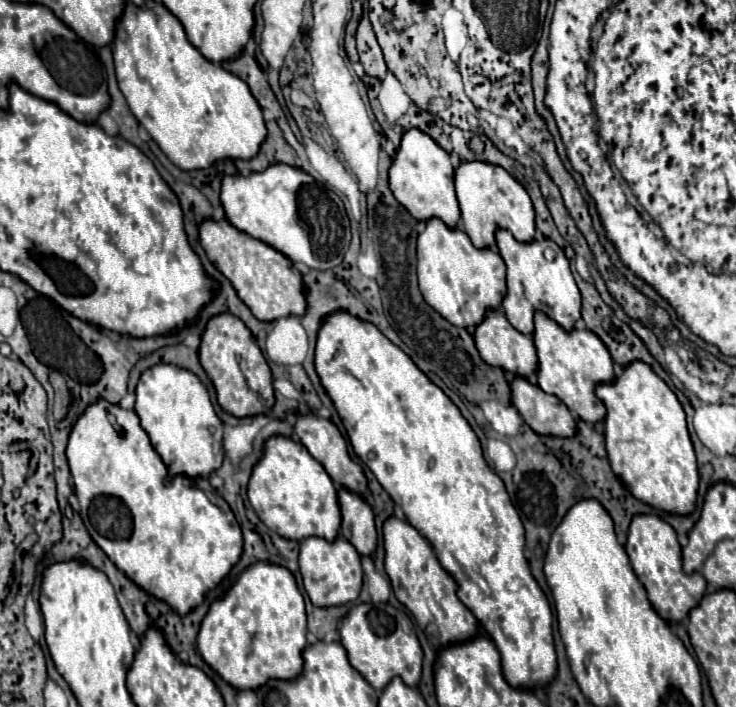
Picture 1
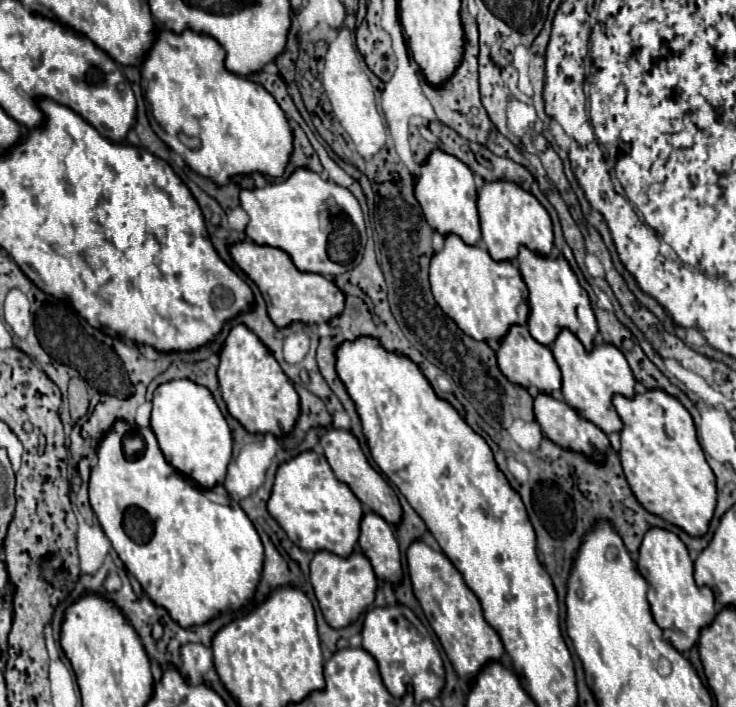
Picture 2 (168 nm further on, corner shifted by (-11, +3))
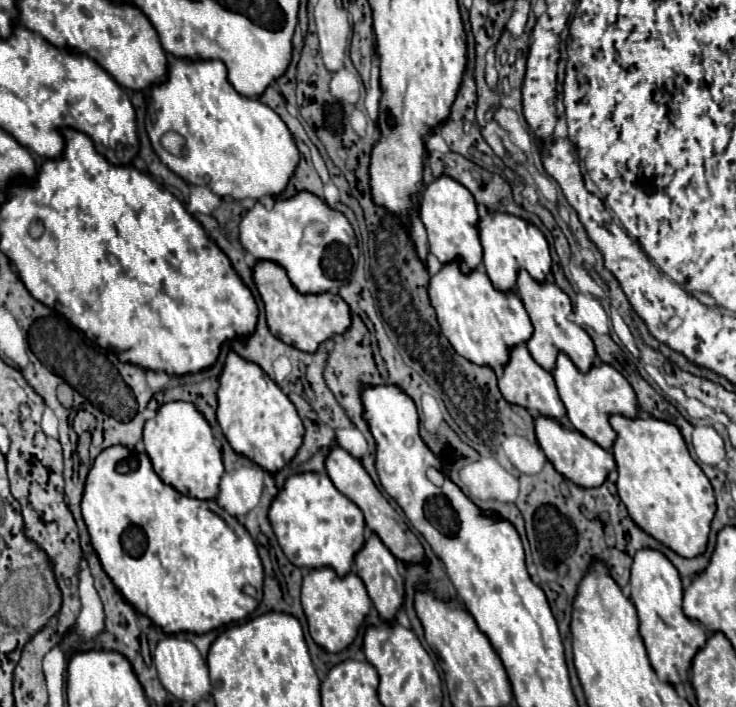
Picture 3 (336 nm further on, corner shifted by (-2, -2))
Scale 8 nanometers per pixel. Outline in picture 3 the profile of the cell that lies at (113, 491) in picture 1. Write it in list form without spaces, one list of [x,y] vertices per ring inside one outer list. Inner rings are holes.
[[[113,445],[109,449],[105,449],[103,453],[97,455],[89,475],[87,475],[87,481],[85,481],[85,491],[83,491],[83,501],[81,501],[81,513],[83,513],[83,519],[85,519],[85,525],[89,529],[89,537],[91,537],[91,543],[101,559],[101,565],[105,569],[105,573],[113,579],[115,587],[119,589],[119,593],[137,609],[141,611],[143,615],[147,615],[155,625],[159,625],[167,635],[169,633],[207,633],[211,629],[217,629],[217,627],[223,627],[223,625],[229,625],[229,623],[235,623],[235,621],[243,621],[247,619],[257,603],[263,595],[263,581],[264,581],[264,569],[261,565],[261,559],[257,555],[257,547],[255,543],[251,543],[251,535],[247,535],[247,529],[235,519],[231,517],[227,511],[219,509],[217,505],[213,505],[213,511],[209,509],[209,503],[207,501],[199,501],[195,497],[187,497],[183,493],[179,493],[177,489],[173,489],[171,485],[163,483],[159,479],[159,475],[153,471],[153,465],[151,465],[151,459],[147,453],[135,453],[131,449],[127,449],[125,445]],[[243,585],[253,585],[257,593],[256,597],[245,595],[241,589]]]

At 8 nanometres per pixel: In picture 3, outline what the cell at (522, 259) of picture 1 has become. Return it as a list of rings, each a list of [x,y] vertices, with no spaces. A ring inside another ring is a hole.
[[[525,269],[519,271],[517,275],[517,295],[521,297],[529,317],[531,317],[531,323],[535,327],[531,339],[527,341],[527,349],[529,353],[533,355],[533,359],[543,367],[543,369],[553,369],[555,365],[555,359],[557,359],[557,353],[567,353],[571,357],[571,361],[581,369],[581,371],[587,371],[593,363],[595,363],[595,347],[593,347],[593,341],[589,337],[589,333],[579,327],[575,321],[569,319],[573,307],[571,307],[571,299],[569,295],[559,289],[555,283],[539,283],[535,281]]]

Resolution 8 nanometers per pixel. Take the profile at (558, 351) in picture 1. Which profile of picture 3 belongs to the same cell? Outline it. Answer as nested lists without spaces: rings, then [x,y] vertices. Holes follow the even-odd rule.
[[[557,355],[557,363],[553,367],[553,379],[559,389],[559,397],[567,409],[567,419],[571,425],[581,431],[585,437],[601,445],[603,449],[611,449],[613,445],[613,427],[609,425],[609,417],[613,413],[635,417],[637,415],[637,399],[635,391],[631,391],[631,385],[627,379],[609,363],[599,363],[593,365],[587,373],[581,373],[575,363],[565,355]]]

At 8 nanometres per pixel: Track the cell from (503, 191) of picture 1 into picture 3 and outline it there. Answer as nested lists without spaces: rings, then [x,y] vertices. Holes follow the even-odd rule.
[[[487,211],[487,215],[479,219],[479,239],[483,245],[485,271],[491,283],[495,283],[495,287],[503,287],[503,291],[515,289],[519,269],[527,269],[535,281],[545,281],[545,275],[551,271],[551,255],[545,235],[539,227],[517,215]]]

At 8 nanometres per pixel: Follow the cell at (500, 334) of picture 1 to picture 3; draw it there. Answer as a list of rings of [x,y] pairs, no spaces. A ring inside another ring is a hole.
[[[515,345],[509,351],[509,363],[503,367],[503,375],[497,381],[499,391],[503,393],[503,397],[509,403],[519,403],[521,407],[527,409],[537,409],[541,415],[545,417],[565,417],[563,415],[563,403],[559,403],[559,395],[555,391],[555,381],[551,379],[551,373],[547,369],[543,369],[527,351],[525,345]]]

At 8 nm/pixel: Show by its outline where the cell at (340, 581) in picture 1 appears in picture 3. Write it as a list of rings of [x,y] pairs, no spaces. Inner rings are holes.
[[[317,567],[305,573],[301,587],[301,603],[307,615],[311,637],[317,645],[331,653],[345,649],[355,639],[359,625],[371,609],[371,599],[363,581],[353,571],[345,577],[339,577],[331,567]]]

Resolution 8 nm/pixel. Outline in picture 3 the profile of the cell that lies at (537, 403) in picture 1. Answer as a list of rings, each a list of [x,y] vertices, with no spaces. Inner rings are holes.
[[[539,415],[535,419],[535,435],[537,435],[537,441],[539,441],[543,453],[555,465],[555,469],[563,477],[571,479],[573,483],[579,483],[581,487],[599,487],[599,483],[603,483],[607,479],[609,471],[615,467],[615,459],[609,451],[599,447],[595,441],[587,439],[577,429],[573,429],[553,417]]]

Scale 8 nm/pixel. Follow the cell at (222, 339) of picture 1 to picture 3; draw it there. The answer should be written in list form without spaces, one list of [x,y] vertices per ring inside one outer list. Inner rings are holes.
[[[231,349],[219,375],[217,401],[217,421],[235,453],[253,459],[267,471],[279,471],[293,459],[303,439],[303,423],[289,397],[257,363],[243,359]]]

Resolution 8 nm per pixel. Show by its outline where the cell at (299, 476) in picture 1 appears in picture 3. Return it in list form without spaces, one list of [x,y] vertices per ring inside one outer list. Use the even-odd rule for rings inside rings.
[[[297,473],[287,477],[283,489],[269,507],[269,521],[285,557],[297,567],[335,567],[339,575],[351,571],[355,553],[365,543],[365,519],[361,509],[335,489],[321,473]]]

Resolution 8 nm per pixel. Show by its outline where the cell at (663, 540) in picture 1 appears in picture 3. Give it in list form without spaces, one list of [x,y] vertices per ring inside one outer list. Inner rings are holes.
[[[641,549],[635,553],[630,571],[631,594],[637,615],[639,615],[639,633],[645,641],[649,661],[659,679],[673,685],[683,683],[689,675],[689,665],[699,647],[707,641],[707,631],[697,619],[689,619],[683,609],[683,585],[675,565],[655,549]]]

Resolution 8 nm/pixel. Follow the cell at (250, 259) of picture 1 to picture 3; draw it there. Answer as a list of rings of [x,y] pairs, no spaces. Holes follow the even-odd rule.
[[[257,261],[253,267],[253,281],[255,287],[261,293],[263,305],[265,305],[265,315],[267,315],[267,325],[275,337],[279,337],[283,343],[293,345],[301,351],[313,353],[319,343],[333,335],[341,335],[351,319],[349,319],[349,307],[347,303],[333,293],[299,293],[289,277],[287,271],[273,263],[273,261]]]

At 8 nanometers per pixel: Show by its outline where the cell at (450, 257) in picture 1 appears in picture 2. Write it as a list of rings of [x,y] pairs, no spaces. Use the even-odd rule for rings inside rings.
[[[456,234],[446,236],[442,252],[434,254],[430,284],[440,308],[464,334],[478,342],[500,342],[508,326],[528,322],[528,288],[520,278],[520,270],[512,262],[494,262],[484,246],[470,246]]]

